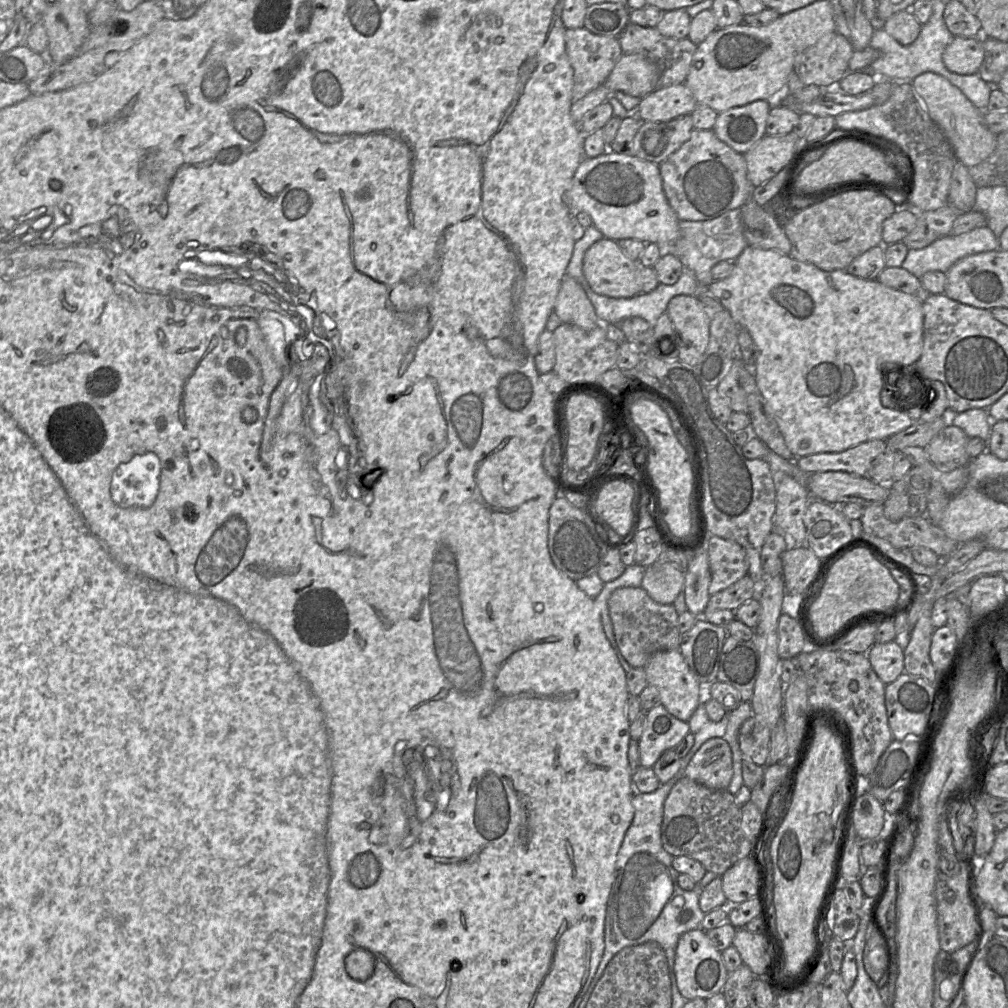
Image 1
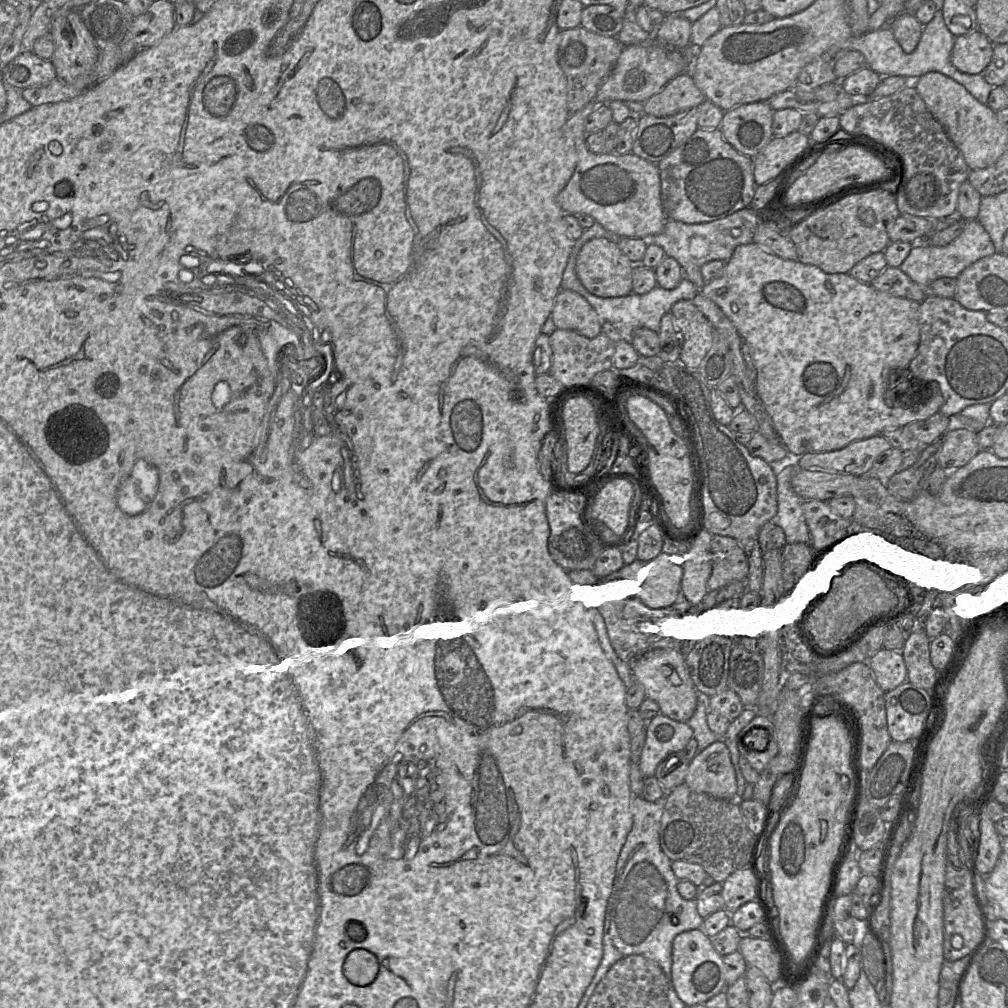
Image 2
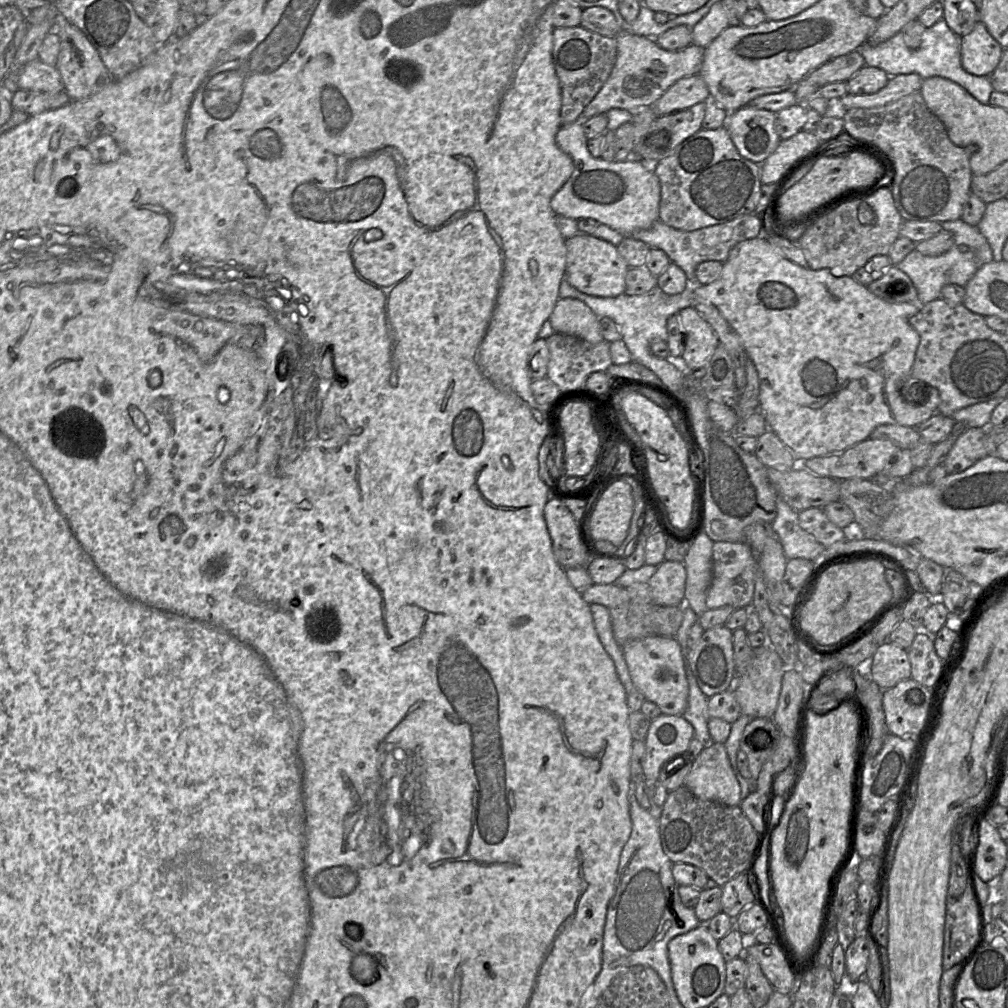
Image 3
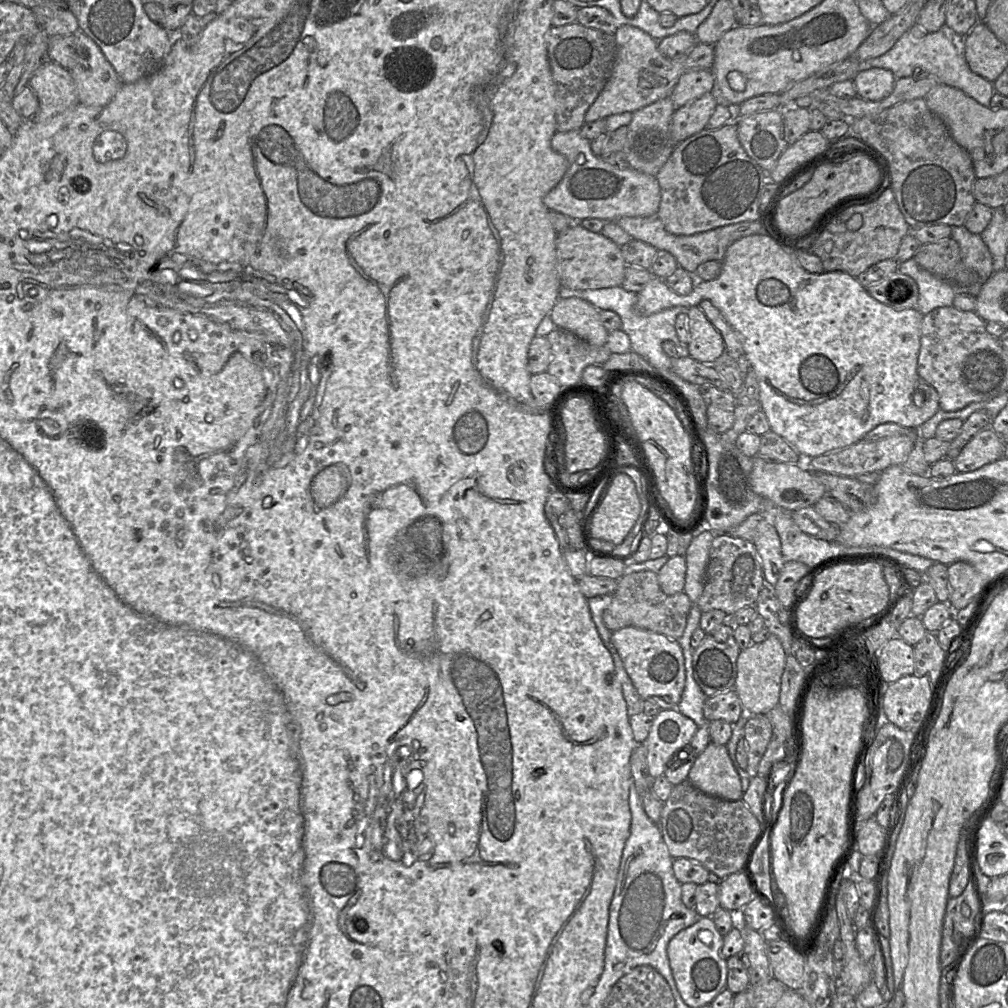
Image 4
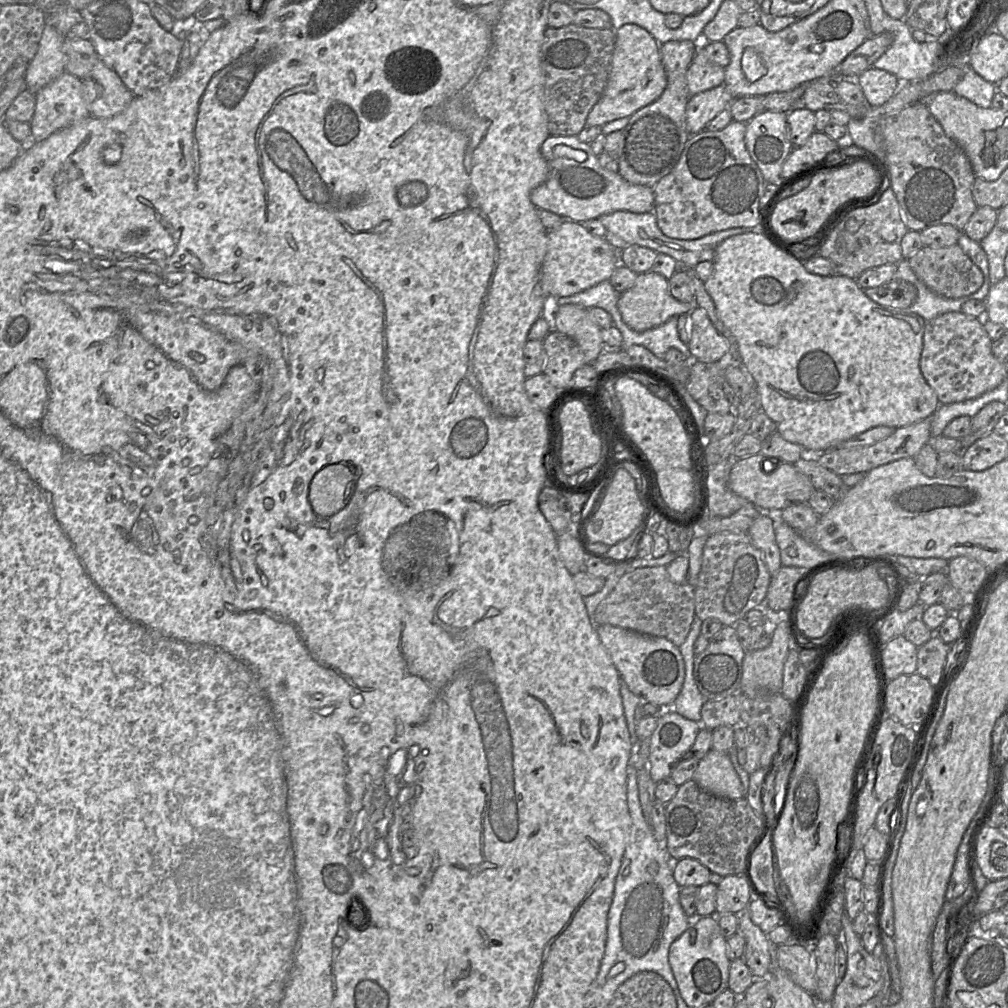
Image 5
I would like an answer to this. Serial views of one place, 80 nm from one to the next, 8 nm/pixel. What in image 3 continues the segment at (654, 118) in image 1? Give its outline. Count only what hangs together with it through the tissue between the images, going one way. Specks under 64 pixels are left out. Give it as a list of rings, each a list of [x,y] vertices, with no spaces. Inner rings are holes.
[[[694,74],[676,81],[651,108],[657,116],[663,116],[690,108],[709,98],[704,79],[700,74]]]

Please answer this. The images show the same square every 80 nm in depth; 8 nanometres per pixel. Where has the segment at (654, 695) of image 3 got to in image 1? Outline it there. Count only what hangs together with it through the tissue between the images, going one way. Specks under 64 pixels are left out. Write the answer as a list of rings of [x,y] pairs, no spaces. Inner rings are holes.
[[[679,649],[654,653],[643,668],[648,685],[658,690],[660,704],[677,719],[688,722],[701,703],[701,689],[699,681],[690,670]]]

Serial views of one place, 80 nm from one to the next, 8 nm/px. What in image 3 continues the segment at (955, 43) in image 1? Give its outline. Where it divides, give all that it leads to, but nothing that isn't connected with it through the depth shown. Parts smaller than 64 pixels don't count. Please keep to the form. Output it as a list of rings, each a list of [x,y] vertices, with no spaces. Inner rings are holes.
[[[981,21],[971,33],[960,38],[960,49],[962,67],[976,76],[989,76],[999,64],[1004,50]]]

